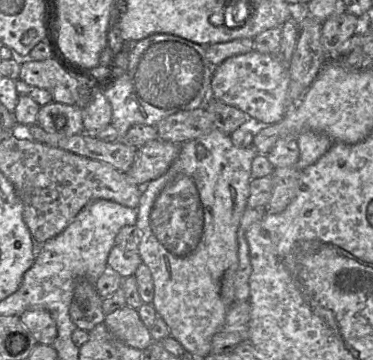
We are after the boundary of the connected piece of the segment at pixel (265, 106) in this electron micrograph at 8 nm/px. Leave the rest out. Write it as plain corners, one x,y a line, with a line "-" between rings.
253,50
230,57
218,65
211,80
211,91
217,100
238,108
257,121
273,125
288,111
289,81
289,68
276,55

